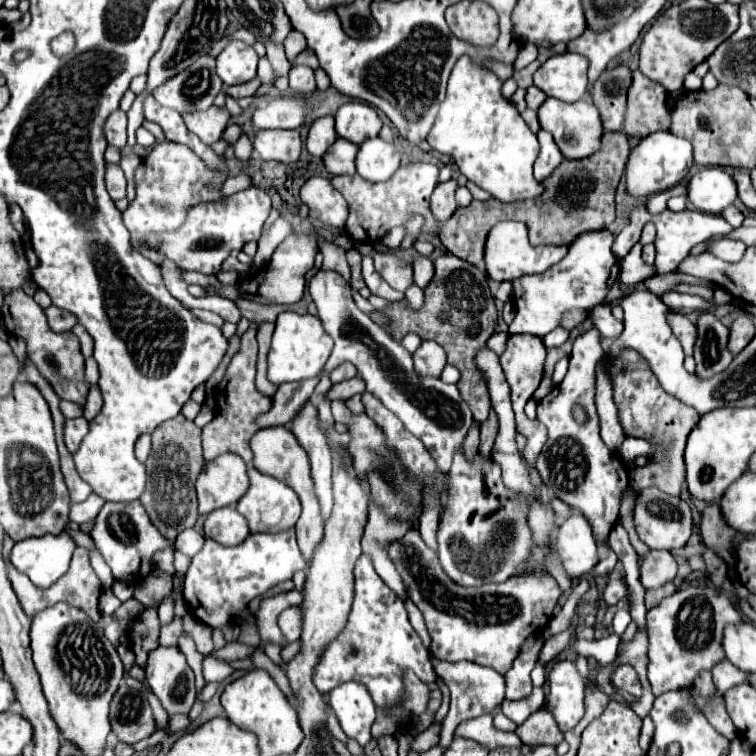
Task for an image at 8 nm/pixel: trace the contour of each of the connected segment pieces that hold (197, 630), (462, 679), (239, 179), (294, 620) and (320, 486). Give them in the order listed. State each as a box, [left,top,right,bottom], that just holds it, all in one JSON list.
[[183,613,213,655],[433,659,505,745],[223,173,253,197],[279,607,301,643],[291,401,333,519]]

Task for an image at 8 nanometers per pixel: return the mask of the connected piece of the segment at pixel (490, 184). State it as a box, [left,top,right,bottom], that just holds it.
[427,55,545,203]

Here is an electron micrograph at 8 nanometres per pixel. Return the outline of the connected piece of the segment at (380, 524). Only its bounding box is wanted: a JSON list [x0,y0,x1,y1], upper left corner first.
[361,503,407,601]

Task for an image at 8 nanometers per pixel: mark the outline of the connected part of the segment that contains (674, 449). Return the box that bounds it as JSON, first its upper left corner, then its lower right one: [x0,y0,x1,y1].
[601,349,701,495]

